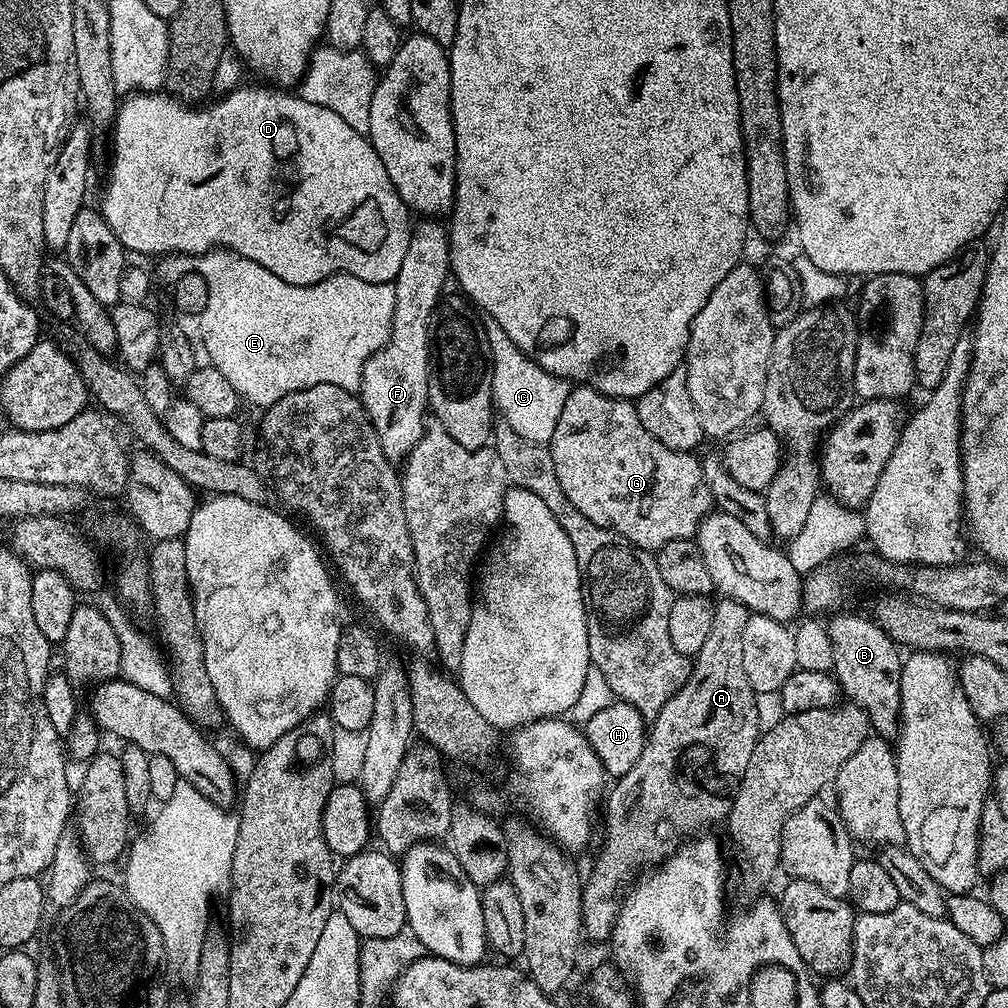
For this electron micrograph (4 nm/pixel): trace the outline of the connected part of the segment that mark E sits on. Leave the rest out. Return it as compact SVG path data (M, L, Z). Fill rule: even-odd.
M217 248L211 252L204 252L195 261L195 271L201 273L208 287L209 296L202 313L204 319L204 352L209 356L211 367L218 369L234 386L234 390L245 401L257 404L260 410L267 410L271 404L286 398L286 394L294 394L298 390L306 390L310 386L333 384L347 392L359 393L360 379L363 376L363 366L390 338L391 319L394 318L395 290L392 284L379 284L378 282L362 282L362 278L354 278L350 274L341 272L335 276L327 276L322 282L310 286L294 286L290 282L282 282L278 274L270 274L266 266L258 266L250 258L229 252L226 248Z

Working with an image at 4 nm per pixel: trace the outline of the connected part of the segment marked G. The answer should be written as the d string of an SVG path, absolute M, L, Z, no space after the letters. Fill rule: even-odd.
M587 386L573 387L572 392L566 398L566 406L562 406L562 415L558 417L558 427L554 429L550 451L554 462L554 474L558 474L558 486L562 486L562 494L566 494L566 498L570 498L570 502L575 508L586 518L590 518L590 522L603 528L613 528L619 536L624 536L631 544L636 544L653 554L662 546L666 546L666 542L693 539L697 530L700 529L700 523L709 512L713 511L712 489L708 488L704 481L701 461L695 460L697 457L693 453L675 452L662 446L662 442L658 442L658 438L654 438L654 434L650 434L650 430L646 430L646 426L642 426L636 413L635 403L631 400L618 400L614 396L607 396Z

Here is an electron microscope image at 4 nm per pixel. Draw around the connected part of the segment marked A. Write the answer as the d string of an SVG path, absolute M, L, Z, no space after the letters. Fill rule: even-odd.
M713 611L710 635L706 637L706 642L702 642L702 650L698 650L691 661L692 673L689 676L687 673L686 679L675 689L660 713L651 717L638 762L634 762L634 766L630 766L630 770L613 783L616 784L613 788L611 785L607 789L602 804L604 845L592 864L588 880L586 876L583 881L580 893L583 931L587 935L589 932L596 940L607 941L611 937L612 927L620 914L622 897L639 872L646 871L651 864L660 866L675 857L678 849L687 841L684 840L687 836L719 820L721 823L732 809L732 796L729 794L735 793L736 787L740 785L742 774L746 774L746 766L750 762L750 754L754 754L754 746L762 735L760 708L756 705L758 694L752 689L752 683L746 678L746 670L742 666L742 642L744 631L750 627L750 616L747 611L735 611Z

